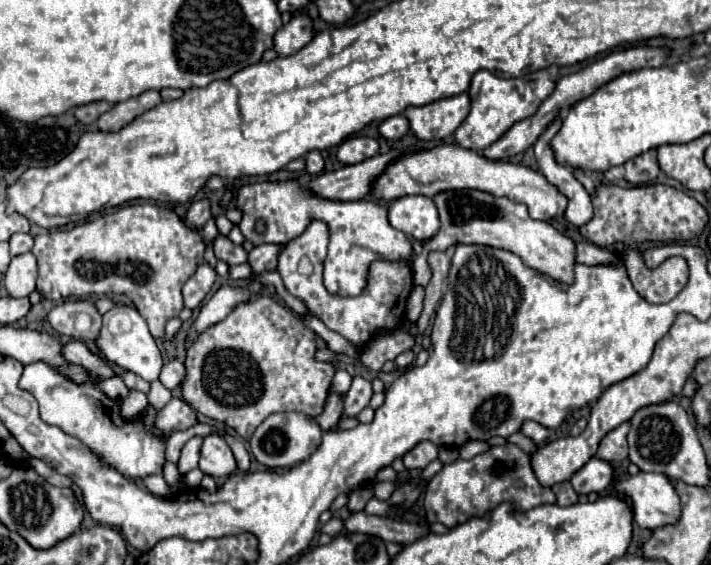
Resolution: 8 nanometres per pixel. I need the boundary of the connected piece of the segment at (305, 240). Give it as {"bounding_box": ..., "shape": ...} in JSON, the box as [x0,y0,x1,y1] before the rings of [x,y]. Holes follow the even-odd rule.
{"bounding_box":[279,220,413,346],"shape":[[[313,220],[311,226],[297,236],[295,240],[285,244],[285,250],[279,256],[279,274],[283,278],[285,288],[305,300],[307,308],[313,316],[317,316],[327,328],[339,332],[347,340],[351,340],[355,346],[367,344],[379,330],[395,330],[401,326],[405,316],[405,302],[413,288],[413,274],[411,274],[411,262],[389,262],[389,260],[375,260],[369,266],[367,272],[367,286],[361,296],[333,296],[323,286],[323,262],[327,256],[327,244],[329,244],[329,228],[321,220]],[[307,258],[313,266],[311,274],[299,272],[299,260]]]}

